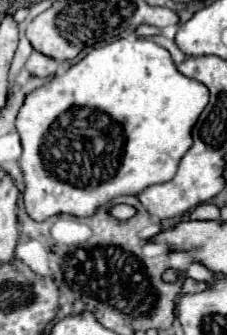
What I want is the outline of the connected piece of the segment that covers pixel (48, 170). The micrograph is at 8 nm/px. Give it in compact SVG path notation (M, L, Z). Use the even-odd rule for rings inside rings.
M118 39L92 49L62 75L28 93L18 111L16 129L22 141L20 163L26 183L26 213L34 221L44 221L60 213L92 217L114 197L138 195L150 185L170 181L182 155L190 149L192 125L206 103L206 87L184 77L172 63L170 53L150 39Z

